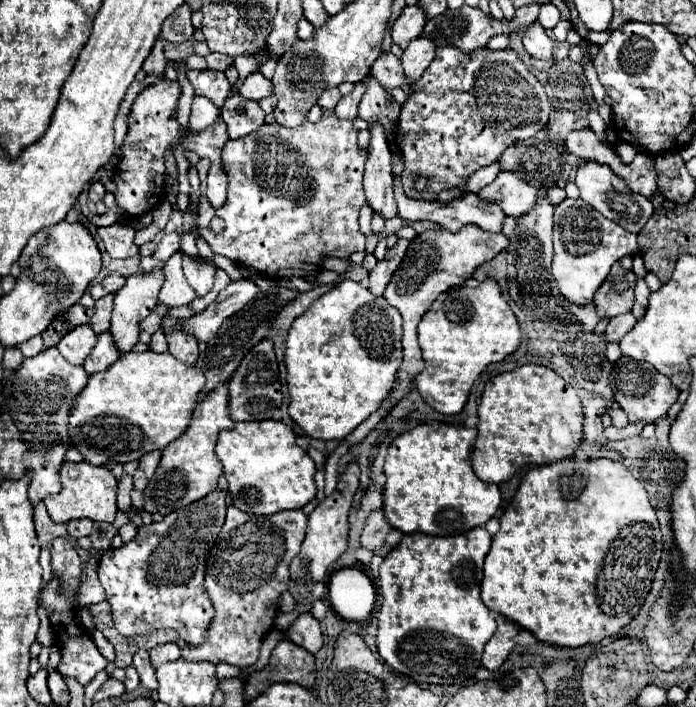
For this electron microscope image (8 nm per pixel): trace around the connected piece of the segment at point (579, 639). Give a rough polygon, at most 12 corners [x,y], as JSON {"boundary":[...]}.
{"boundary":[[620,462],[526,472],[482,600],[578,648],[638,614],[662,554]]}

